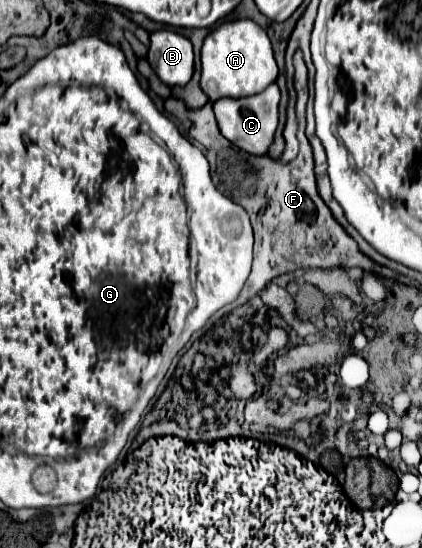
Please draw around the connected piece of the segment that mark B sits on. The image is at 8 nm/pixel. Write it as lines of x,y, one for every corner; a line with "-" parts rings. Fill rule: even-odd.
159,29
151,33
147,61
165,85
187,85
193,75
193,45
171,29

